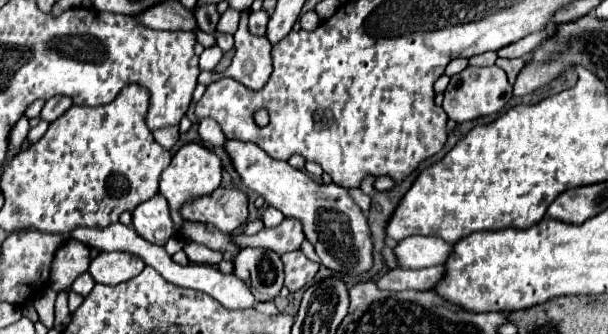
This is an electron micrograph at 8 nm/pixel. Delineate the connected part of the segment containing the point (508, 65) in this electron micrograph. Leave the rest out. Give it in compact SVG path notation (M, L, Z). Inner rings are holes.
M497 58L497 66L501 66L507 76L509 76L509 82L513 84L515 82L515 74L521 70L521 66L525 64L523 58L513 58L513 60L507 60L507 58Z

